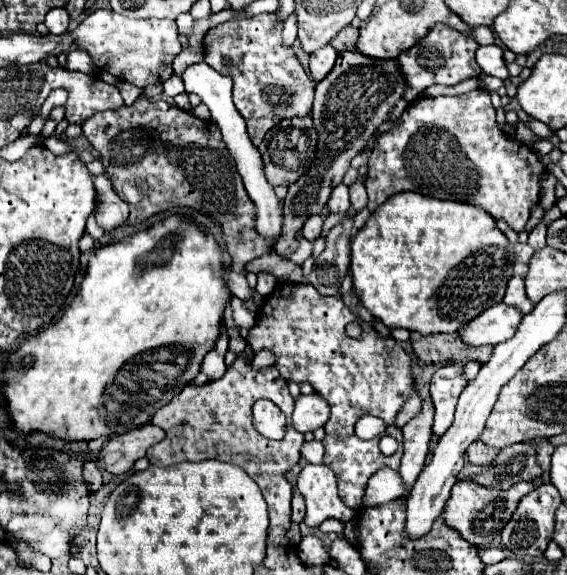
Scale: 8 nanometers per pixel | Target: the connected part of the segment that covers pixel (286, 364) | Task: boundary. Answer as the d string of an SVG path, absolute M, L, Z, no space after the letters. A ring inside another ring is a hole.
M277 282L275 290L263 300L257 310L257 322L249 330L247 342L253 352L269 348L277 356L277 370L283 378L299 382L311 382L315 392L327 398L331 406L331 418L325 424L325 456L323 464L333 468L337 476L339 496L345 506L357 508L367 488L367 480L381 468L397 470L403 456L403 434L393 426L393 420L413 390L411 358L393 338L383 338L373 326L361 322L363 334L353 340L345 334L345 326L355 322L357 316L343 304L341 296L321 296L313 284ZM353 388L353 394L349 394ZM371 414L383 418L387 428L381 436L393 436L399 442L399 450L393 456L383 456L379 450L381 436L373 440L361 440L355 436L355 424L361 416ZM351 446L349 452L343 452Z

